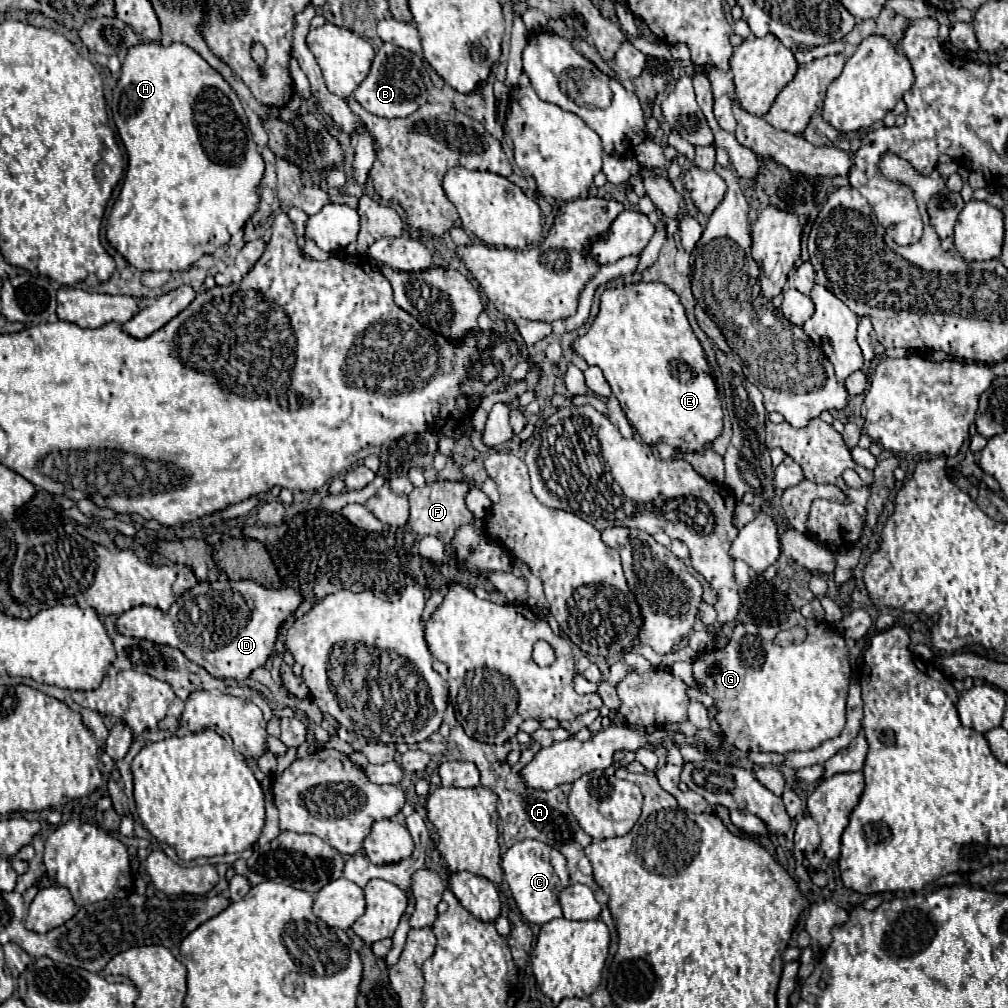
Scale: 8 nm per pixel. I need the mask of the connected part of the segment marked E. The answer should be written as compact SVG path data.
M630 283L606 289L600 295L600 311L586 335L572 341L572 349L588 363L598 365L620 401L630 425L648 445L668 443L674 449L698 451L712 443L722 431L722 405L716 383L708 371L706 355L696 339L680 297L664 283Z

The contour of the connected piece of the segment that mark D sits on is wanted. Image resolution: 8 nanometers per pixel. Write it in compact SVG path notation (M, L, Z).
M222 575L216 583L202 581L194 585L186 595L180 595L166 613L146 605L128 609L118 617L116 629L122 635L176 647L212 677L242 681L250 677L254 669L264 667L276 649L282 623L296 613L302 601L304 595L300 589L266 589L250 579L230 581Z

